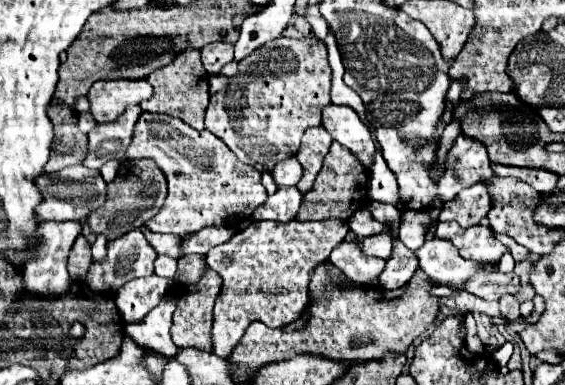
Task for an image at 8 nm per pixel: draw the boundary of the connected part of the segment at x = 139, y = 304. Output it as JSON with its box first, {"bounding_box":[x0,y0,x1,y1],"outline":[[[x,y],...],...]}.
{"bounding_box":[114,274,172,324],"outline":[[[152,274],[148,278],[126,282],[126,286],[114,294],[114,302],[124,322],[138,324],[154,306],[158,306],[160,298],[168,290],[172,290],[172,280]]]}

